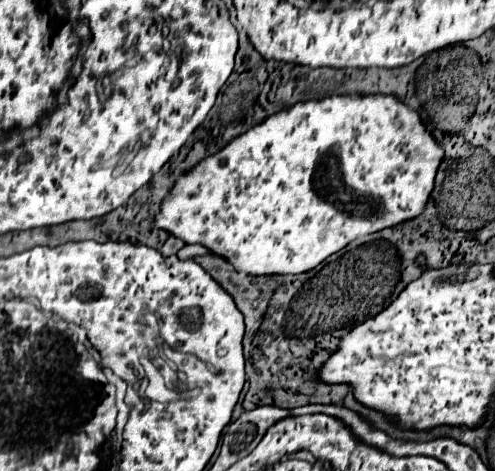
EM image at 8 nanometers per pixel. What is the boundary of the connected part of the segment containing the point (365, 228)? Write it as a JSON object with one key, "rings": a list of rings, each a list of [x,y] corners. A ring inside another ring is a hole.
{"rings":[[[332,96],[326,100],[310,100],[300,102],[288,110],[282,110],[278,114],[272,114],[262,124],[250,128],[246,134],[234,138],[230,144],[226,144],[218,154],[208,156],[202,160],[194,170],[190,170],[184,178],[180,178],[164,204],[160,206],[160,212],[156,214],[156,226],[168,230],[170,234],[182,238],[186,244],[202,244],[210,248],[214,254],[228,258],[228,262],[236,270],[244,270],[252,276],[260,274],[300,274],[316,268],[324,258],[344,248],[354,238],[378,232],[388,226],[396,226],[404,220],[416,218],[434,188],[434,176],[440,166],[440,158],[444,158],[444,150],[436,144],[434,136],[424,128],[420,116],[412,110],[408,110],[402,102],[398,102],[392,96]]]}

